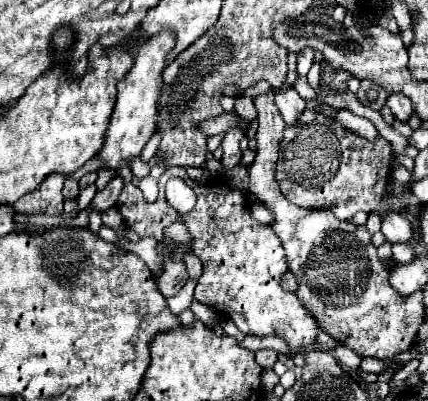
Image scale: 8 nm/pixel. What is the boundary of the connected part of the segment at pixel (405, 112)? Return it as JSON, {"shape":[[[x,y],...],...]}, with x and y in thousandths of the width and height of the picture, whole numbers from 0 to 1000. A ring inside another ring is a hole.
{"shape":[[[911,237],[902,247],[902,262],[916,272],[916,282],[930,302],[953,302],[953,292],[963,287],[963,257],[944,237]]]}

